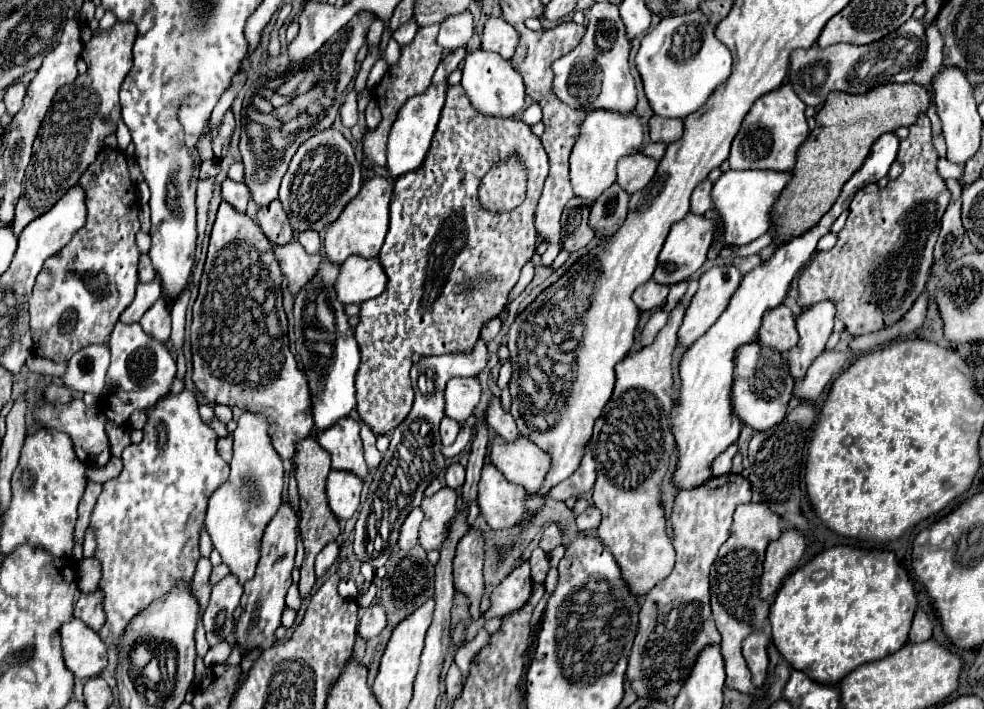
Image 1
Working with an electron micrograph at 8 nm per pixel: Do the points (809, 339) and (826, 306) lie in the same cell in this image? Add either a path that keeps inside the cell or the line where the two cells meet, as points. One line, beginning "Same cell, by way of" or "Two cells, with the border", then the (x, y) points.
Same cell, by way of (816, 322)

